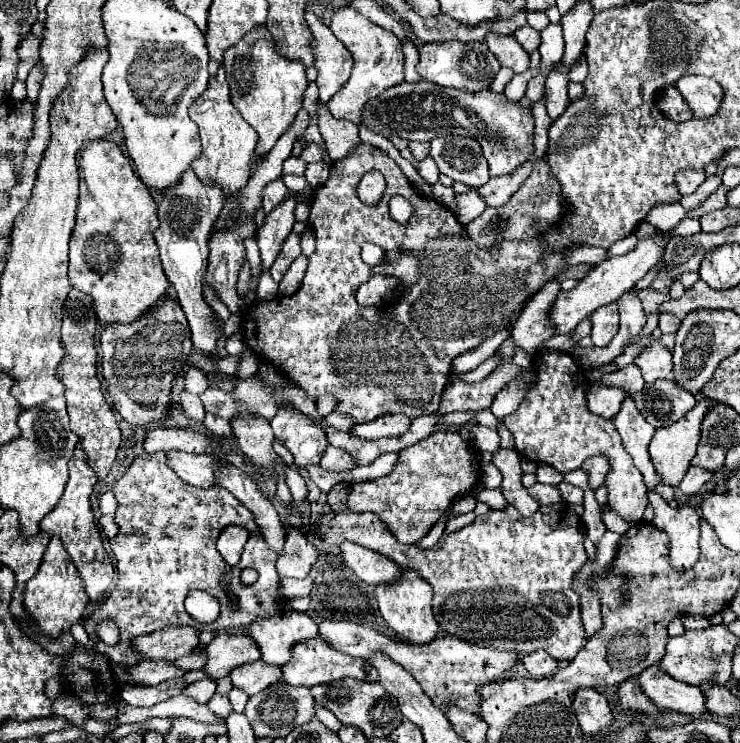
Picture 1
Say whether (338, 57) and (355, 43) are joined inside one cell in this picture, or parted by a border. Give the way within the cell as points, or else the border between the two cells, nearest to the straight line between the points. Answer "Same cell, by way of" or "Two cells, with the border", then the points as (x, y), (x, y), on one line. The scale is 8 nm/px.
Two cells, with the border (328, 107), (331, 98), (339, 92), (351, 77), (354, 66), (351, 53), (331, 32), (329, 26)

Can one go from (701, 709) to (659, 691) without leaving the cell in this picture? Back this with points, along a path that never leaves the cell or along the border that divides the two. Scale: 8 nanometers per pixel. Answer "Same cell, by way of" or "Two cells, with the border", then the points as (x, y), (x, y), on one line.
Same cell, by way of (660, 696)

